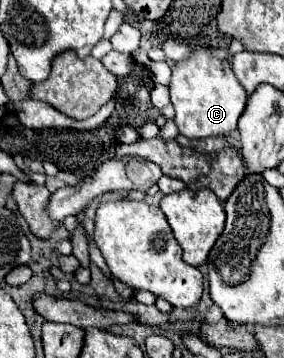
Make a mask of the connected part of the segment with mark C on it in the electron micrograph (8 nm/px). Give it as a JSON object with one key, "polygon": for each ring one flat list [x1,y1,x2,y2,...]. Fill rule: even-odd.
{"polygon":[[206,45,194,47,184,61,178,61,172,67,172,77,168,87,170,87,172,105,176,109,174,121,180,133,190,139,202,139,210,135,228,137,236,129,248,99,244,87,240,85,240,81,232,71,230,61,220,61,208,51]]}

